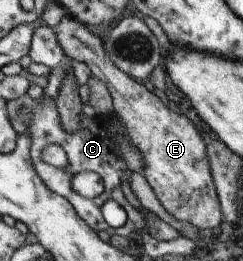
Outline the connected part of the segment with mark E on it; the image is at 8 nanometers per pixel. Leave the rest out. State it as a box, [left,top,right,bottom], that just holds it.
[52,16,224,230]

